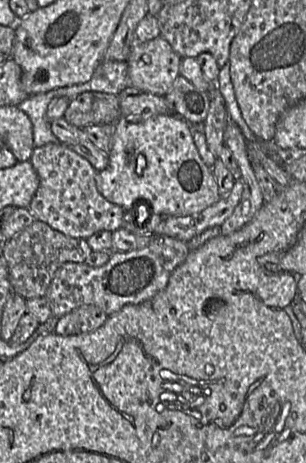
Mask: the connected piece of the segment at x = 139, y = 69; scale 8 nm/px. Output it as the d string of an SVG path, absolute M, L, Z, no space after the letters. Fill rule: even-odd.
M158 36L135 42L127 63L128 86L157 96L165 96L179 76L181 57Z

